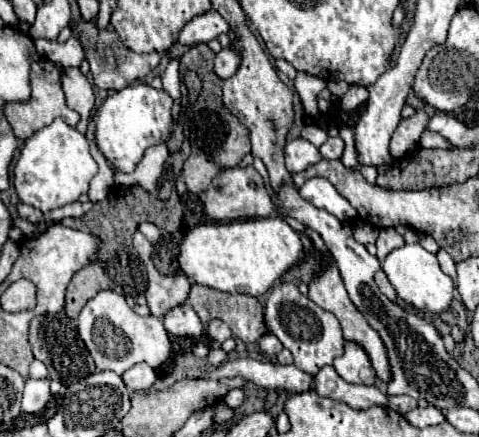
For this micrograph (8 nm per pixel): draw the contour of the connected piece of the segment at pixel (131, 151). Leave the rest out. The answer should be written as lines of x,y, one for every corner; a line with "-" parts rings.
133,83
121,91
111,93
97,111
95,141
105,159
117,171
133,171
145,149
171,135
171,105
173,99
147,83

